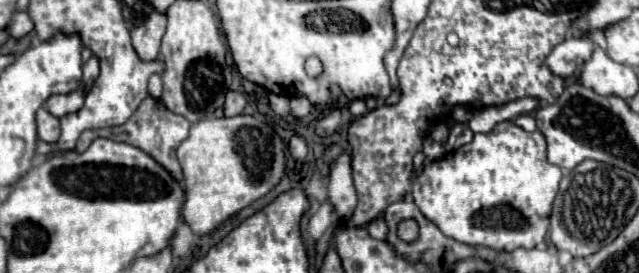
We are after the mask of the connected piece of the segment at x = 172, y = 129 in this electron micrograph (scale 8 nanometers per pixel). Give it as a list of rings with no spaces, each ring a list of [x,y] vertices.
[[[152,96],[144,98],[140,108],[132,114],[132,118],[122,124],[122,126],[114,126],[114,128],[100,128],[100,130],[84,130],[78,138],[78,144],[76,144],[76,152],[84,152],[92,140],[96,138],[110,138],[110,140],[116,140],[116,142],[124,142],[124,144],[132,144],[144,152],[148,152],[148,156],[152,156],[164,170],[172,172],[172,178],[174,180],[182,180],[182,170],[180,170],[180,164],[176,160],[176,148],[180,146],[182,140],[188,138],[188,130],[190,130],[190,122],[184,120],[182,116],[170,112],[168,108],[164,108],[164,104]]]

